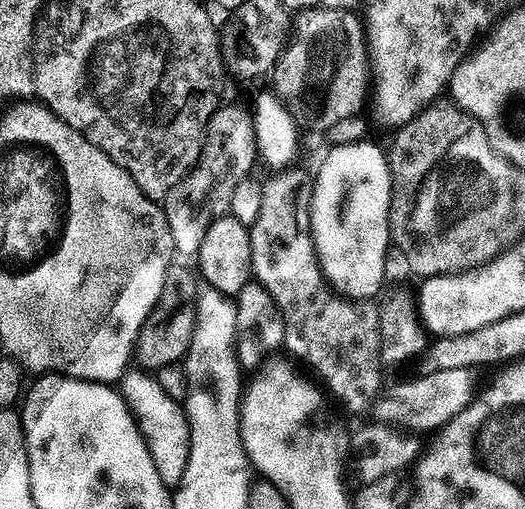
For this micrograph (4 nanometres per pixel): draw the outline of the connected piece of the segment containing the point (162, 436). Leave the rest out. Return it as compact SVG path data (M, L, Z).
M141 369L126 371L119 381L119 390L126 405L129 406L130 413L137 421L141 436L145 438L145 444L151 453L151 461L155 461L155 469L159 469L163 485L176 489L180 485L184 470L187 469L189 456L189 422L185 419L184 406L167 397L167 393L159 389L156 378Z

